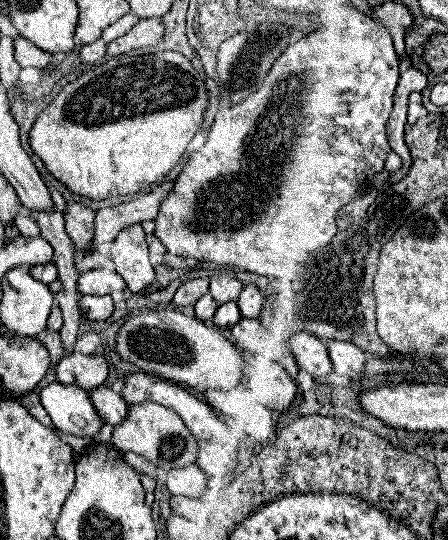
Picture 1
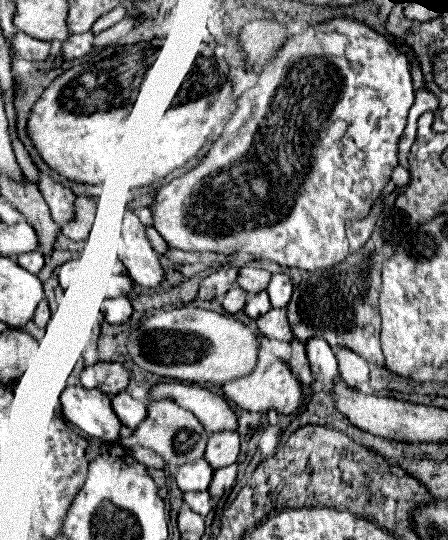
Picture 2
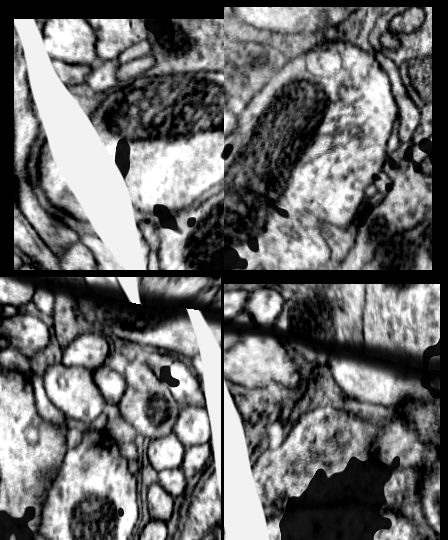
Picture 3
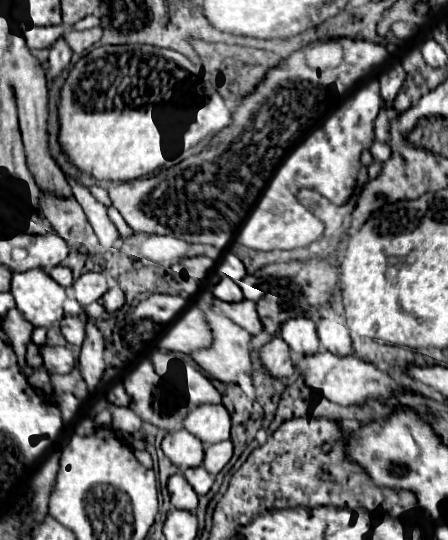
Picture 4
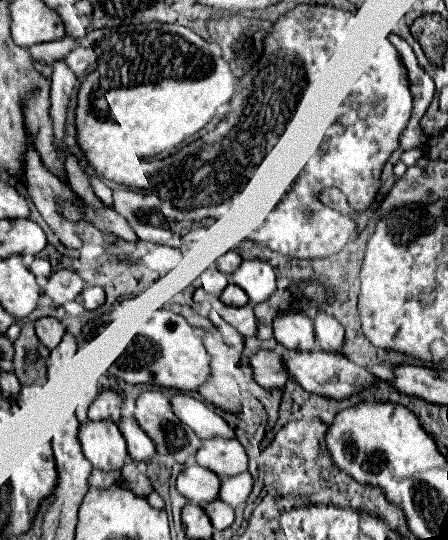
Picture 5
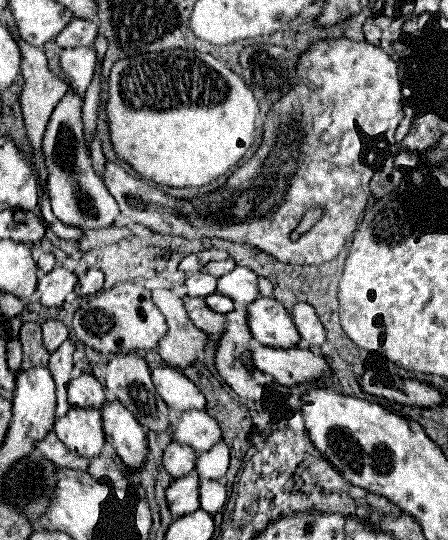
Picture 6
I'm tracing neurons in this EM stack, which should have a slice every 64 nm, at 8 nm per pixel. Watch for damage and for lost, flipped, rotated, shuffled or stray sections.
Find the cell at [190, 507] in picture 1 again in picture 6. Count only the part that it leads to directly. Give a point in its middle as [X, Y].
[213, 494]

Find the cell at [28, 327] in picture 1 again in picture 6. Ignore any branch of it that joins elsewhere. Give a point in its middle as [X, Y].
[10, 264]

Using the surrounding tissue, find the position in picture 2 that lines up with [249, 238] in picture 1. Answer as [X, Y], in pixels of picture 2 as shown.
[275, 231]

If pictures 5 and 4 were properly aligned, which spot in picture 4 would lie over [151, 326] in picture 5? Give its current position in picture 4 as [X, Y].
[157, 310]

